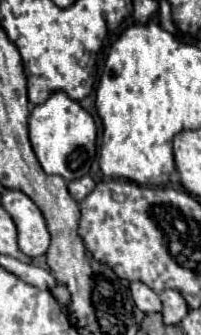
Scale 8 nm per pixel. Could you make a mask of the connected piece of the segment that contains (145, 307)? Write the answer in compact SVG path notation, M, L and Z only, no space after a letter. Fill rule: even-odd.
M139 281L131 283L131 295L133 295L137 307L143 313L153 313L153 311L161 311L163 309L163 305L159 301L159 295L151 287L147 287L145 283L139 283Z

